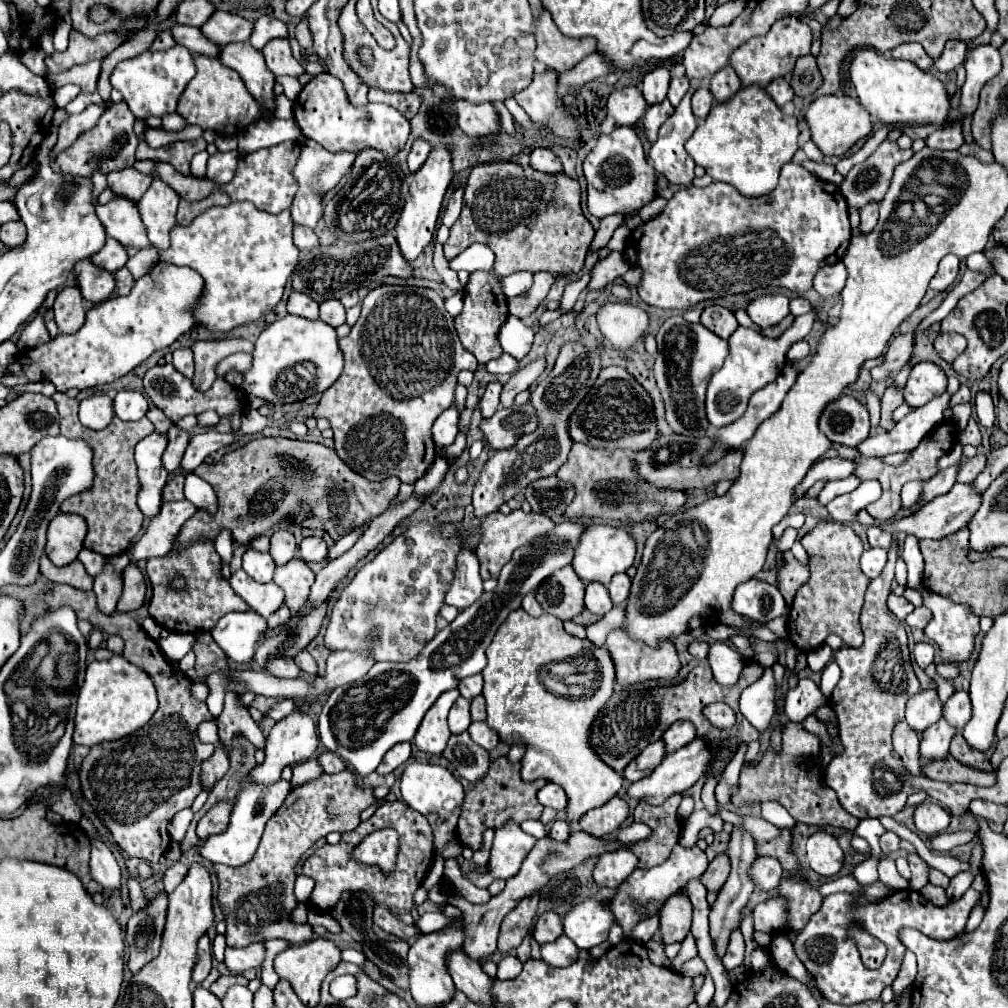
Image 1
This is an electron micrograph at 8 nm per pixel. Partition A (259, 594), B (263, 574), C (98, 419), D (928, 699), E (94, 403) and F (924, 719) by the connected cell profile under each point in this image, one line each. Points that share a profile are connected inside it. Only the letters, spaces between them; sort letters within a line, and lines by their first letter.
A
B
C E
D F

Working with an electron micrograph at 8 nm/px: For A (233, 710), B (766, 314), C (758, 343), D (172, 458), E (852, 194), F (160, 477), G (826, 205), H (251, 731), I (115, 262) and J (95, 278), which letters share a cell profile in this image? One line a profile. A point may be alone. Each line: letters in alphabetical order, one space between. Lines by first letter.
A H
B
C
D
E
F
G
I
J

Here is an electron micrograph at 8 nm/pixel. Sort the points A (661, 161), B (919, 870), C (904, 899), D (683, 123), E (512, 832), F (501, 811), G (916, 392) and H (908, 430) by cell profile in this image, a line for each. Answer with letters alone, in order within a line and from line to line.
A D
B
C
E
F
G
H

